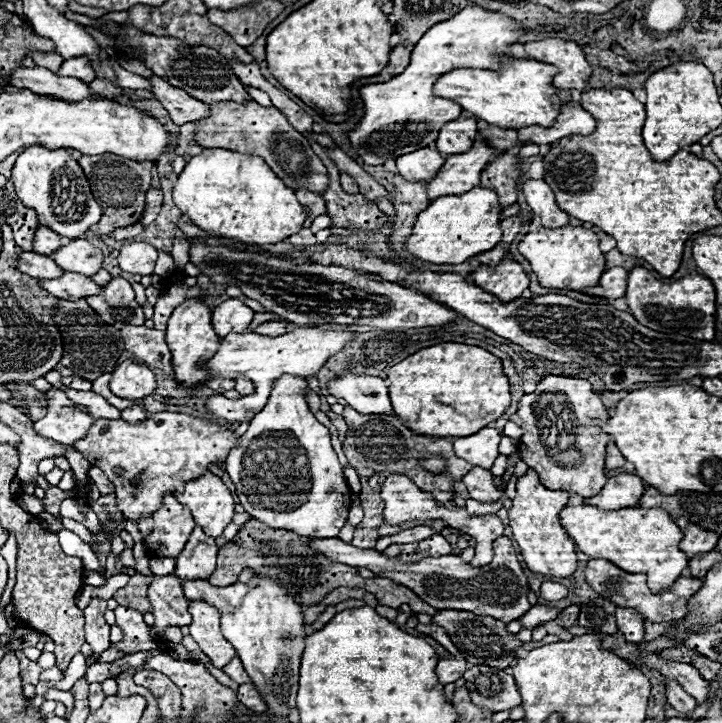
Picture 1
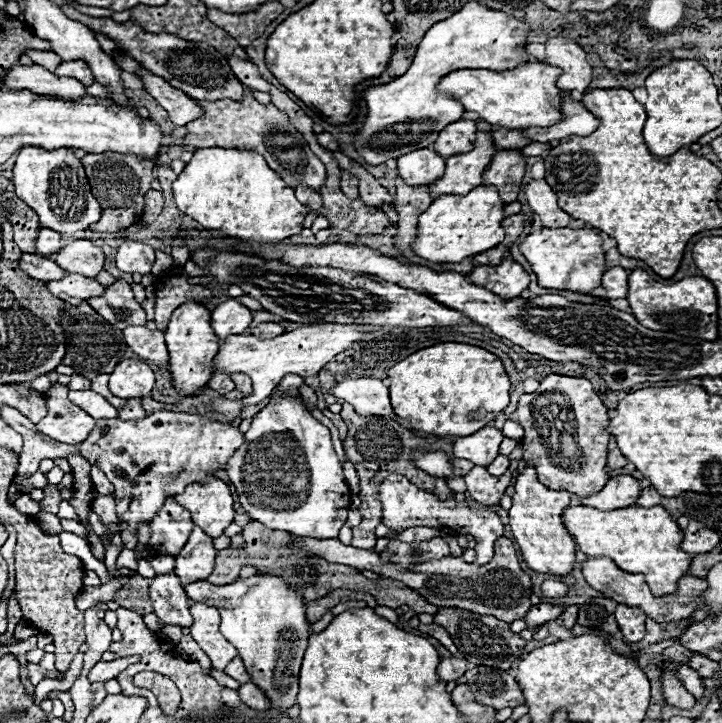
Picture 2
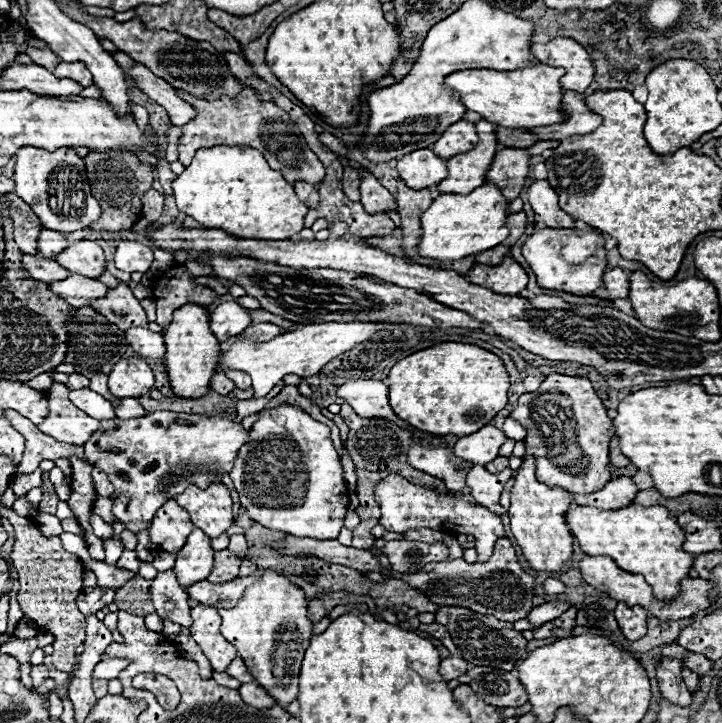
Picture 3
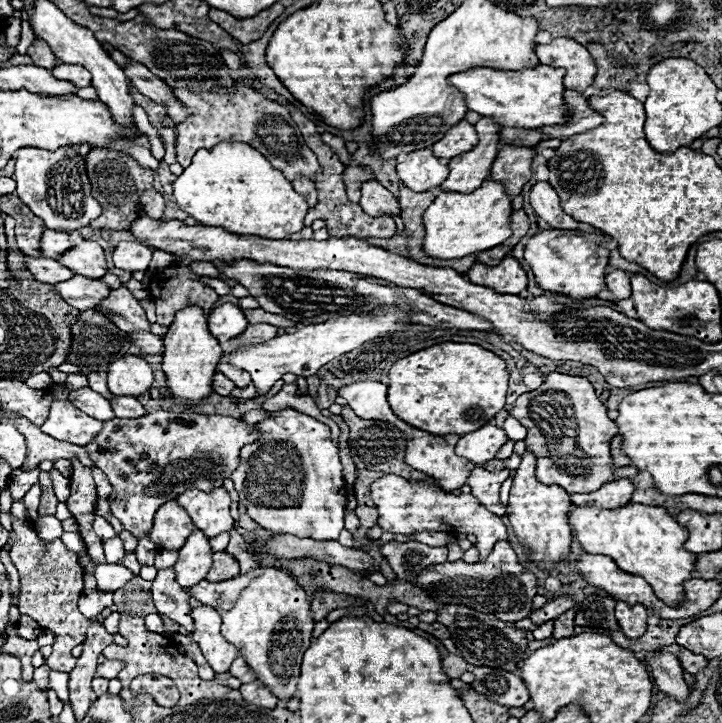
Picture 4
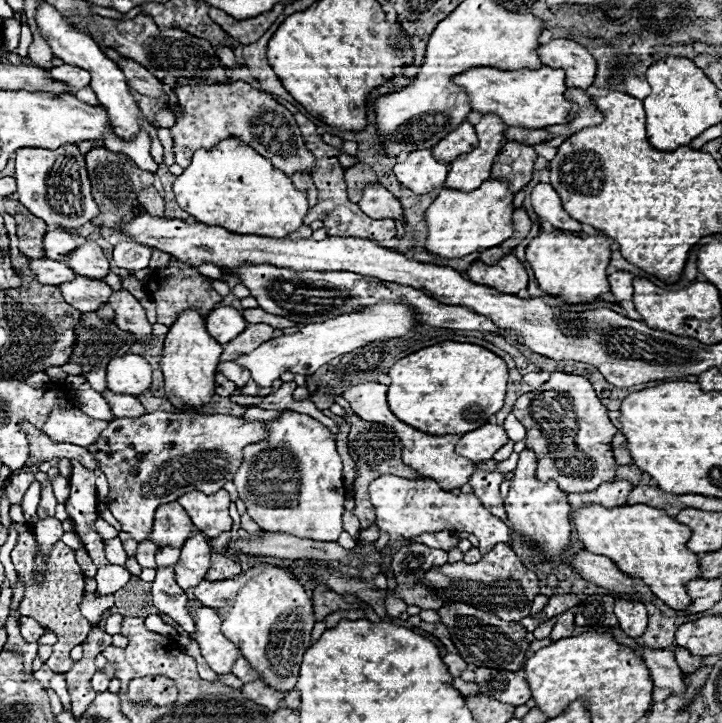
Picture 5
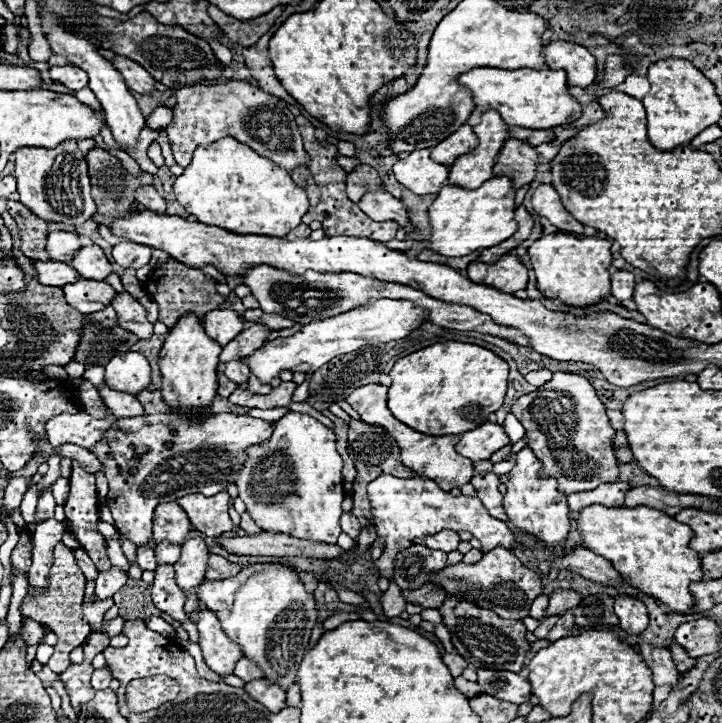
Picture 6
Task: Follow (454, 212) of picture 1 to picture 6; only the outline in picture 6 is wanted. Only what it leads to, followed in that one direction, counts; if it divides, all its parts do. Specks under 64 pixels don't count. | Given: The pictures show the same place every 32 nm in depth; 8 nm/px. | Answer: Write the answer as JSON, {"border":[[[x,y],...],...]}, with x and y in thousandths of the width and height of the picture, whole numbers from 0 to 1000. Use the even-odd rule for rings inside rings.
{"border":[[[704,243],[679,246],[665,260],[657,263],[615,257],[607,274],[593,288],[598,313],[593,343],[620,357],[637,357],[657,346],[670,346],[704,332],[715,321],[712,268],[715,266]]]}

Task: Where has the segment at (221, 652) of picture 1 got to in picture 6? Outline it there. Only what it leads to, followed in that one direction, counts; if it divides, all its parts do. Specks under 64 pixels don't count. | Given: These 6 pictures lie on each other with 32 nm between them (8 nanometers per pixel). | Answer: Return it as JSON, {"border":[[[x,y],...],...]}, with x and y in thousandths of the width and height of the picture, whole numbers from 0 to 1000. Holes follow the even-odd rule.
{"border":[[[274,844],[274,891],[280,896],[285,918],[305,935],[321,932],[327,916],[338,907],[330,891],[324,891],[305,866],[305,858],[294,844]]]}

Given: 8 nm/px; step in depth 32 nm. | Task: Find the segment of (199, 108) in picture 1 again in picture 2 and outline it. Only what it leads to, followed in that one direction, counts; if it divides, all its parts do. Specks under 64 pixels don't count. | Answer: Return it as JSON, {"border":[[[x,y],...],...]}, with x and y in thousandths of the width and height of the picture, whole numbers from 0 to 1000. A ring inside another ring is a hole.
{"border":[[[188,100],[188,102],[199,111],[202,124],[211,130],[211,136],[219,138],[219,144],[227,152],[235,155],[235,166],[244,174],[255,174],[283,158],[280,147],[271,138],[266,138],[252,124],[241,124],[241,119],[227,113],[227,108],[219,108],[213,102],[194,102],[194,100]]]}

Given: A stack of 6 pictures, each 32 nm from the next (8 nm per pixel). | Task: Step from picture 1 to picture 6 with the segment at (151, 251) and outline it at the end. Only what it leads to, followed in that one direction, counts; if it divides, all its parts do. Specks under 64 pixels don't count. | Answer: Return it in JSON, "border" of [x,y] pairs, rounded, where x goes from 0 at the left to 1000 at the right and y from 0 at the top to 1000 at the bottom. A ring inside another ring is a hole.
{"border":[[[172,332],[155,343],[158,362],[169,371],[186,371],[186,373],[202,368],[208,362],[208,351],[211,351],[208,340],[197,340],[180,332]]]}

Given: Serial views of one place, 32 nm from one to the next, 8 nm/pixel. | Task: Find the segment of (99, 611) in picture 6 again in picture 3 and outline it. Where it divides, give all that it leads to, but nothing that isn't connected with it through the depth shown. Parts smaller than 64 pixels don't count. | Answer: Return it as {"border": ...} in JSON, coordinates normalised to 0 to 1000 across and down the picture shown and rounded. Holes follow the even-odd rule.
{"border":[[[116,813],[114,822],[108,824],[105,835],[114,849],[136,846],[141,838],[147,838],[158,830],[158,816],[161,813]]]}

